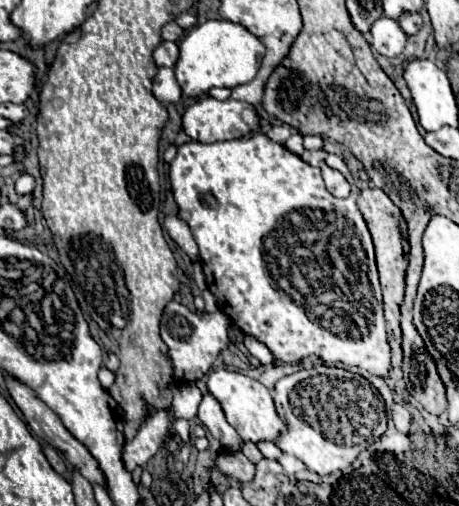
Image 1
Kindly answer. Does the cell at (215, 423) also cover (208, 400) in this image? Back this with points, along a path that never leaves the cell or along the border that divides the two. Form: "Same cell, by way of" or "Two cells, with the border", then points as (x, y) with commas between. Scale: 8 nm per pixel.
Same cell, by way of (209, 412)

